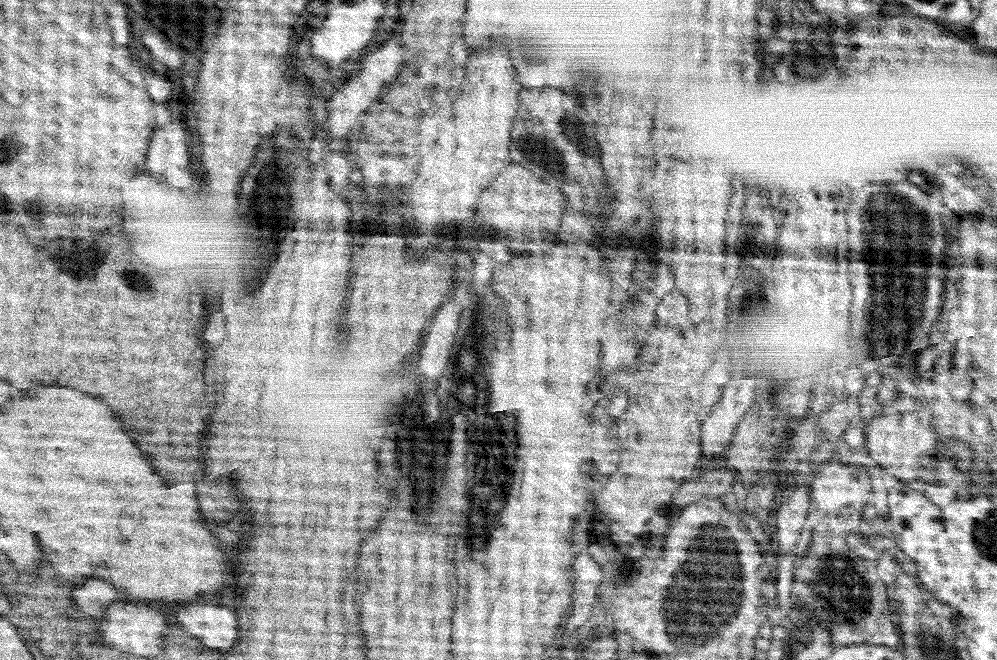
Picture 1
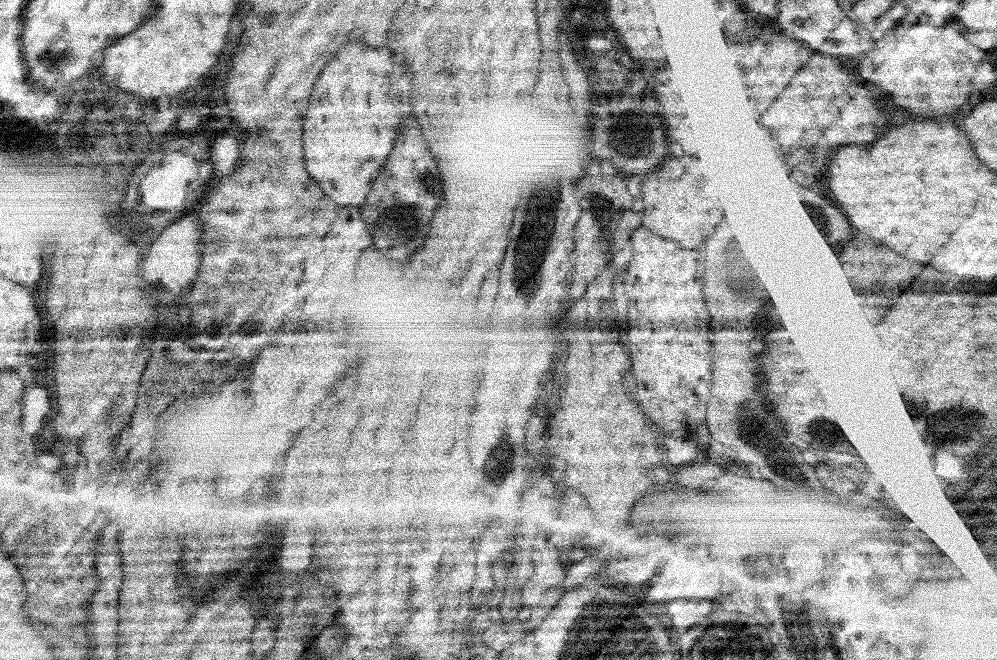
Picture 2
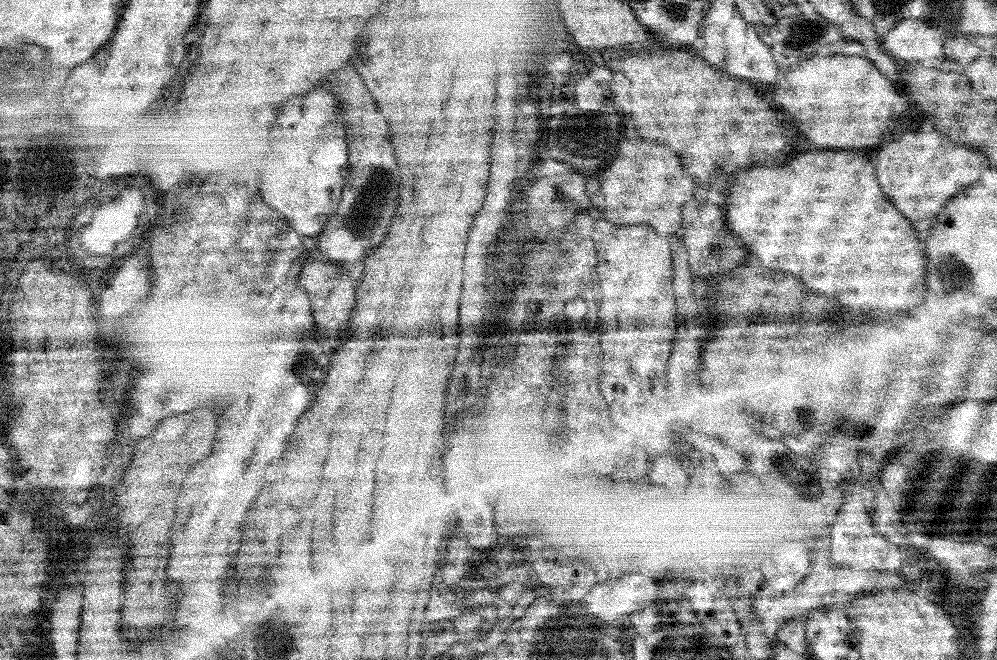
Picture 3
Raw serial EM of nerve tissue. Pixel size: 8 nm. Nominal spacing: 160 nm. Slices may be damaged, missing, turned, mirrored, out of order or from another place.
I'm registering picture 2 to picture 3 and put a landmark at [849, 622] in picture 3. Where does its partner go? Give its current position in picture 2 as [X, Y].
[889, 629]

